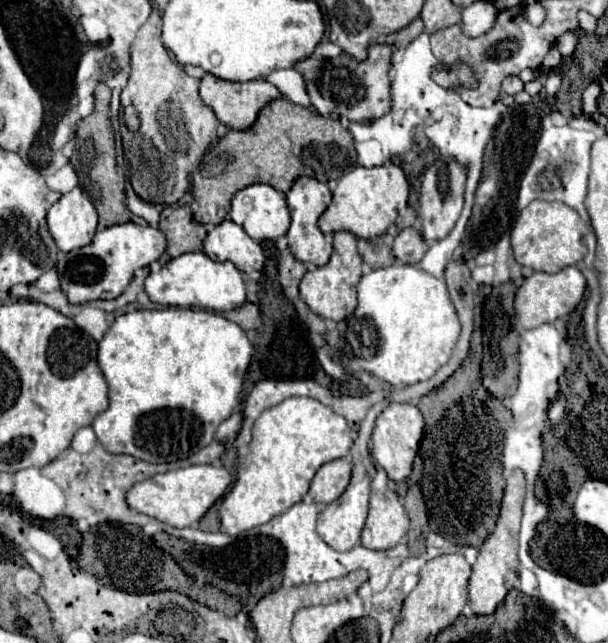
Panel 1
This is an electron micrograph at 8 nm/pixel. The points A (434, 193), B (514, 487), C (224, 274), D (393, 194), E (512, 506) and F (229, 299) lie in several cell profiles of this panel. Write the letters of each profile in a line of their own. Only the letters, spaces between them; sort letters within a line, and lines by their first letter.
A
B E
C F
D

